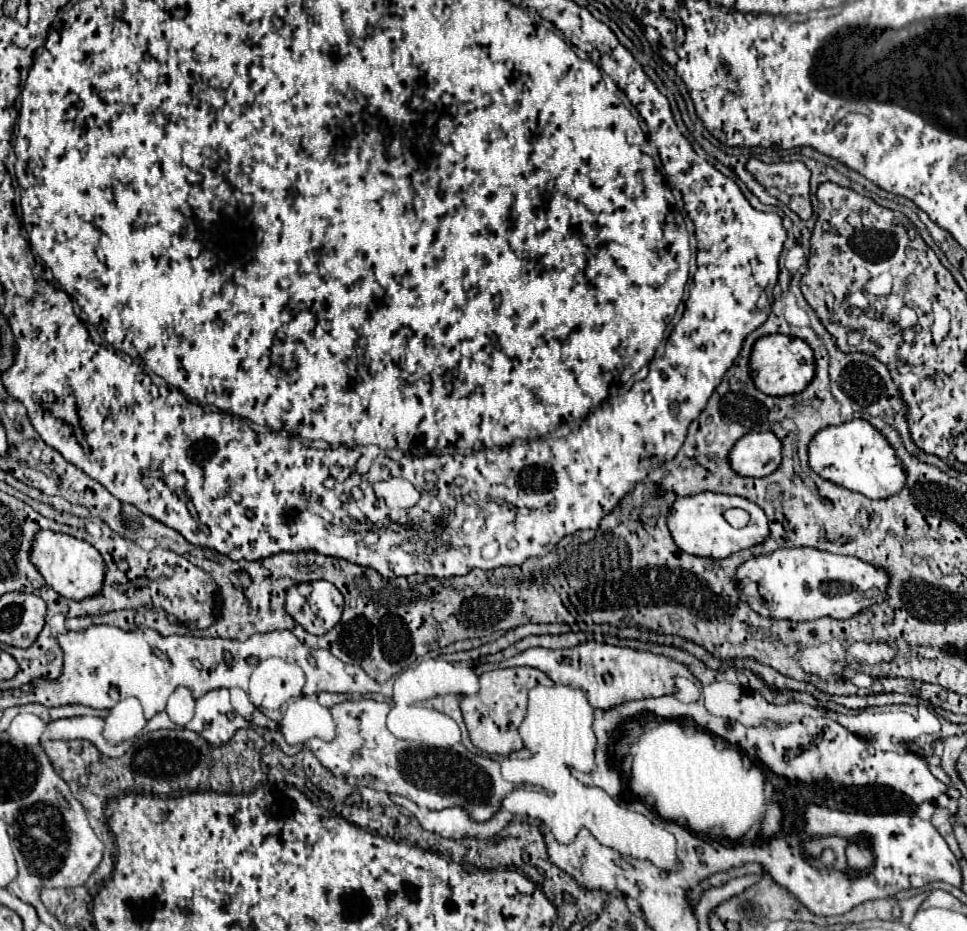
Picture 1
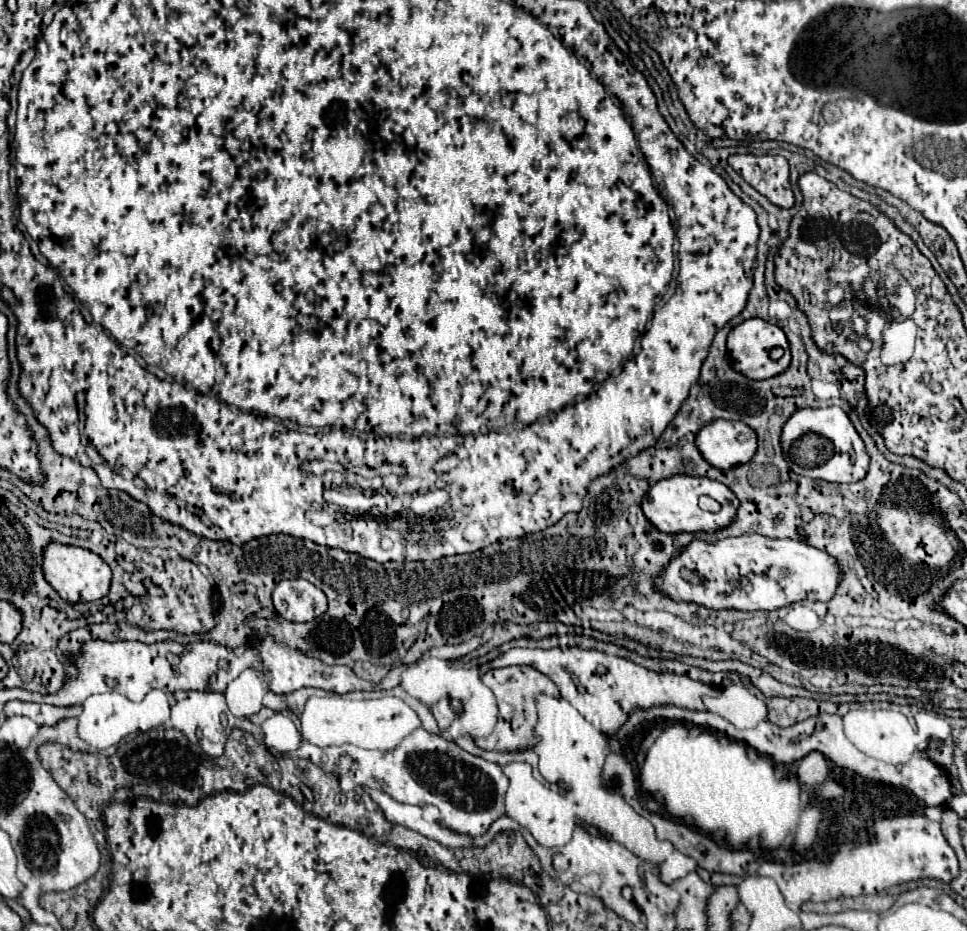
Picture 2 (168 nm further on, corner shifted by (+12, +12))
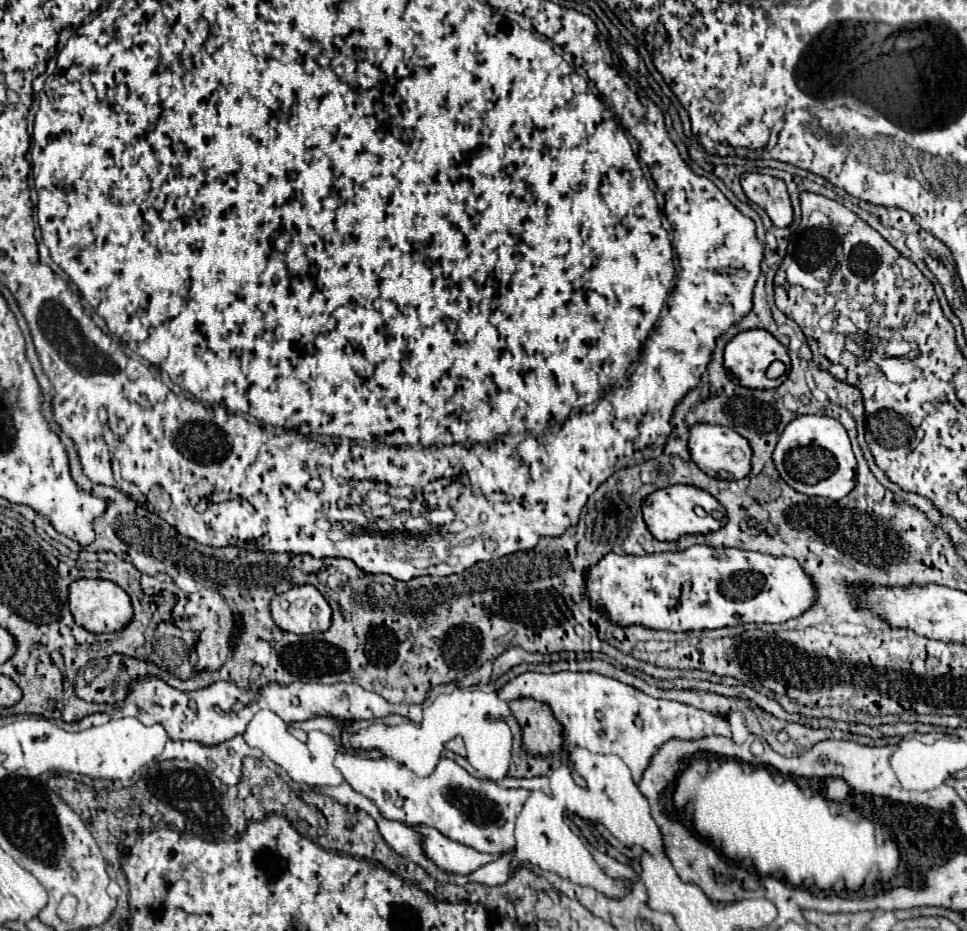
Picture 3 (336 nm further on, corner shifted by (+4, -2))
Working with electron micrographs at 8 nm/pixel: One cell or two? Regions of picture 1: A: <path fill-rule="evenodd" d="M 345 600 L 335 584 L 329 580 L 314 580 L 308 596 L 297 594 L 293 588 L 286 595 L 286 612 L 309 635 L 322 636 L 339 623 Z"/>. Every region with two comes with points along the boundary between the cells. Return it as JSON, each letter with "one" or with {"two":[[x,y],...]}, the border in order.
{"A":"one"}

